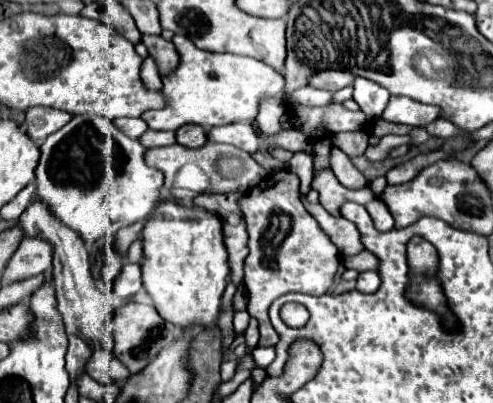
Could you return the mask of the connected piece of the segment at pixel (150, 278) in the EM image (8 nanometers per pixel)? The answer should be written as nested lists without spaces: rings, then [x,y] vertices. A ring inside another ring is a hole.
[[[159,201],[143,227],[143,287],[159,315],[179,327],[209,327],[219,315],[219,299],[227,285],[229,265],[221,219],[197,205]]]

